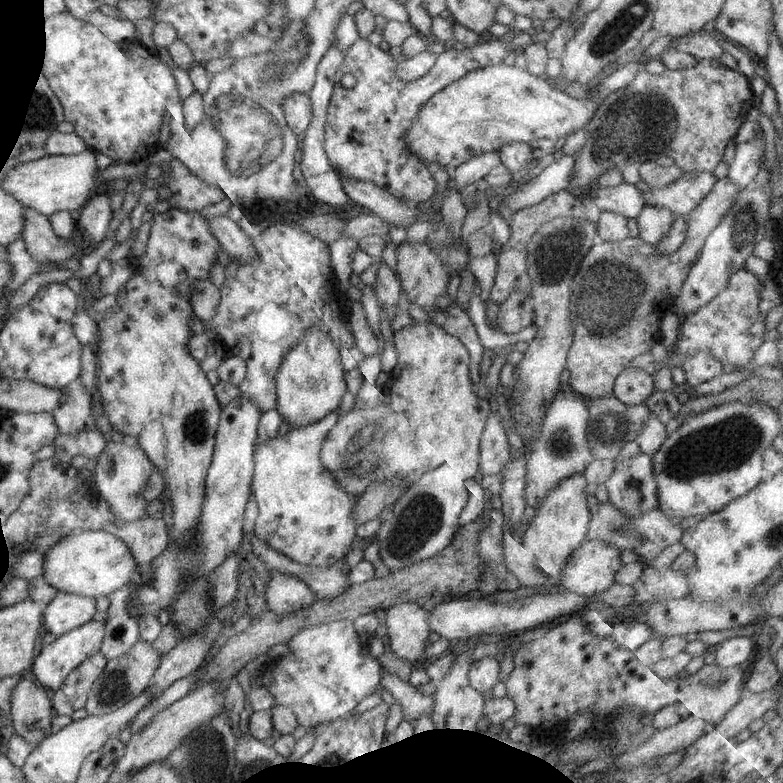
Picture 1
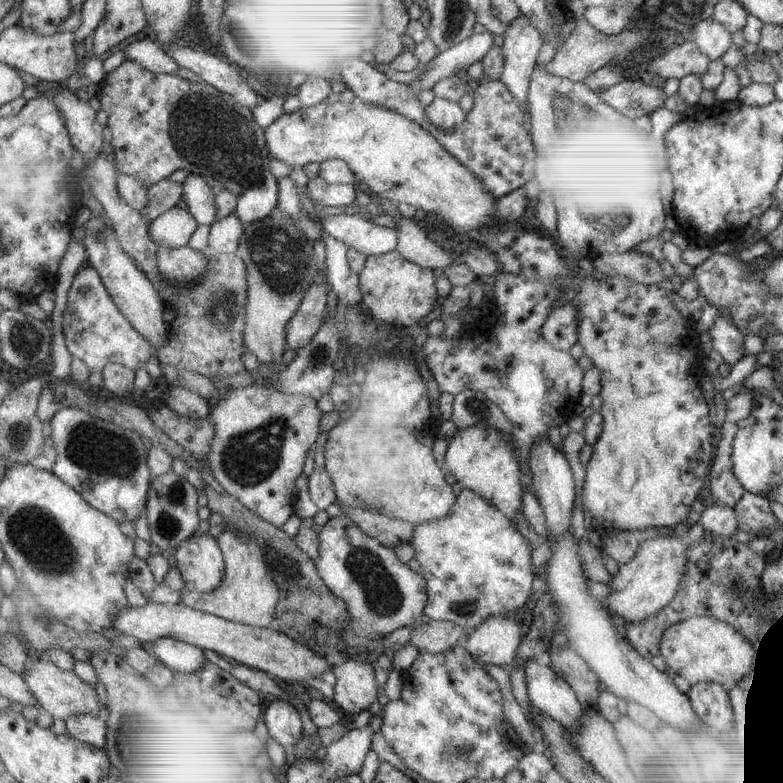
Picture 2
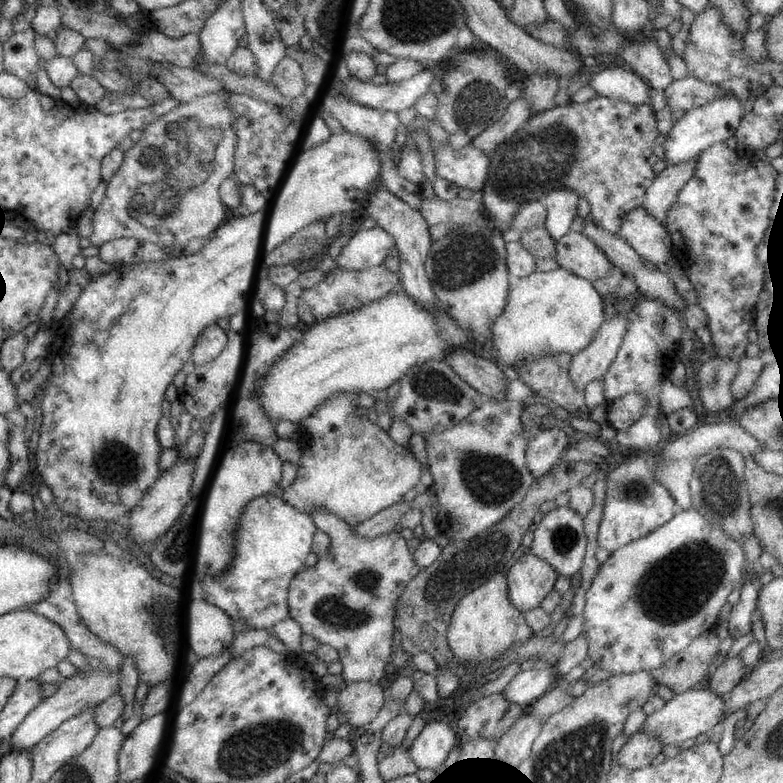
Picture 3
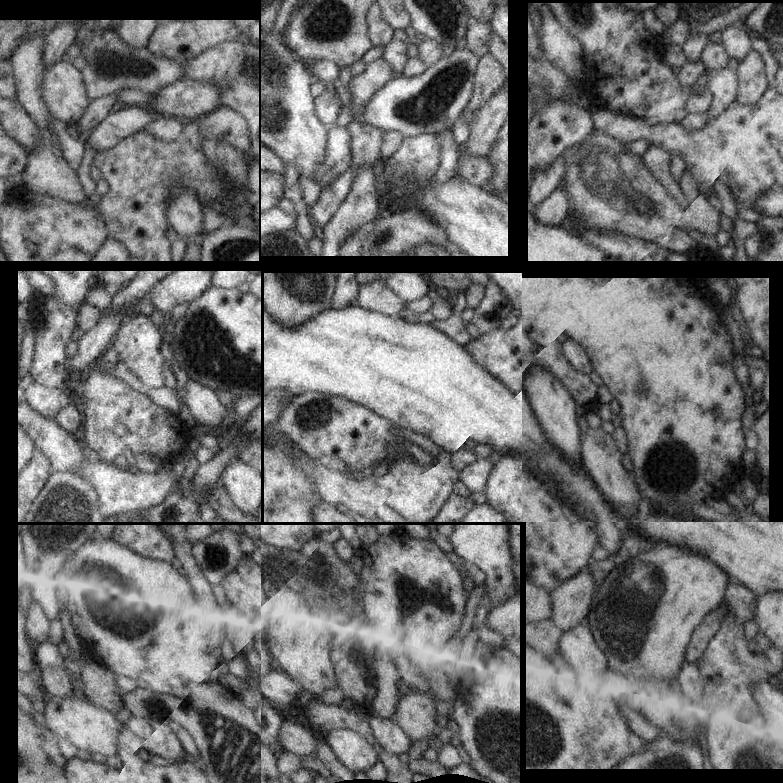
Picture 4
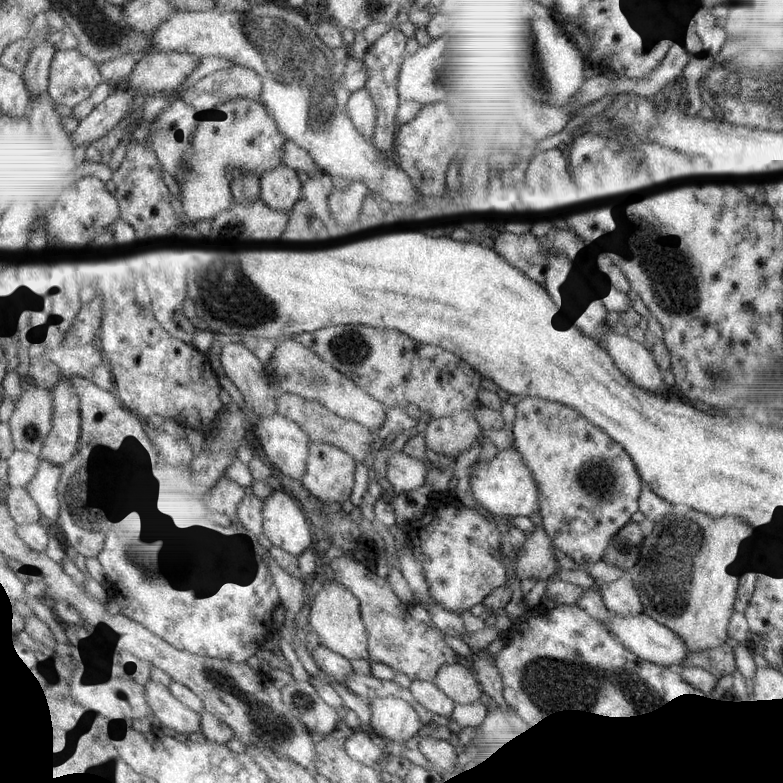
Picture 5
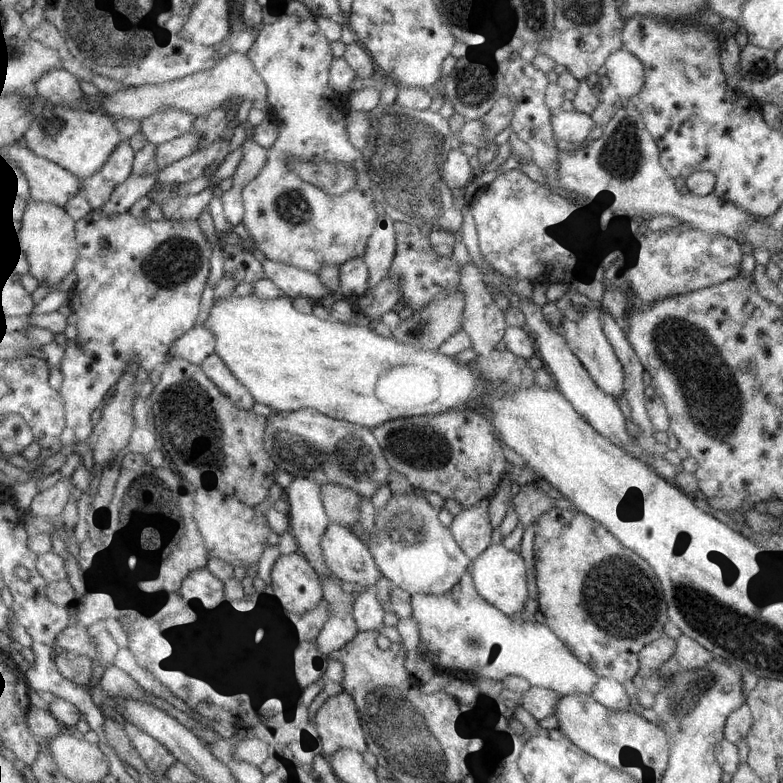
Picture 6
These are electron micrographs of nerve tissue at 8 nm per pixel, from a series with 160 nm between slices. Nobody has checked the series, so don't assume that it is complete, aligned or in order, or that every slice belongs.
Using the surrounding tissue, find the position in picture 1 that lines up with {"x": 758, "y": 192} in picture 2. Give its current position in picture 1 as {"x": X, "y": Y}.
{"x": 68, "y": 106}

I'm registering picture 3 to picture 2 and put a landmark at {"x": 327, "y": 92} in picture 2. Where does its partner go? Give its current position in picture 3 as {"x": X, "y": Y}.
{"x": 424, "y": 103}

